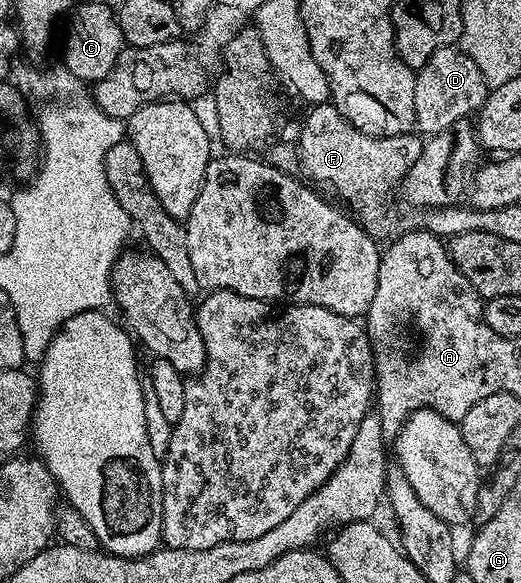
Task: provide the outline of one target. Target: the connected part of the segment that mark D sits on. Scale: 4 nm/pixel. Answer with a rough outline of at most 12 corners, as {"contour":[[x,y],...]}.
{"contour":[[457,45],[415,73],[416,128],[432,135],[485,101],[475,59]]}

